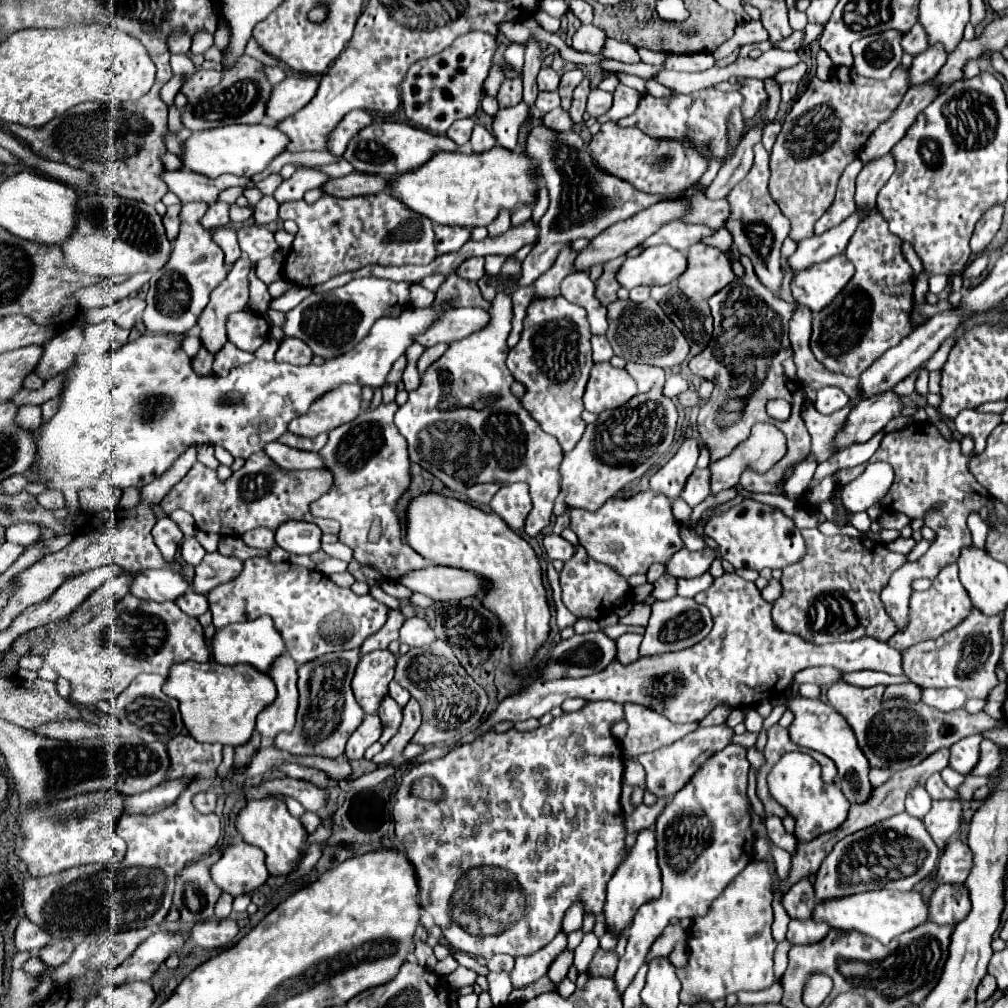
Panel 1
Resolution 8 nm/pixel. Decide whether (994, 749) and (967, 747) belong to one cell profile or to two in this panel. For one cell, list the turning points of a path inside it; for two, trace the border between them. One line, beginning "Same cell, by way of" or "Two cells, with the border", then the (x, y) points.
Two cells, with the border (969, 775), (969, 773), (974, 769), (975, 763), (978, 763), (979, 745), (982, 743), (983, 739)

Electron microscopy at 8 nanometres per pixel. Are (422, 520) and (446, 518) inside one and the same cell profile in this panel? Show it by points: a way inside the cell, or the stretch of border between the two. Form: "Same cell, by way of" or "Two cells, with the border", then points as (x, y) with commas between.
Same cell, by way of (434, 526)

